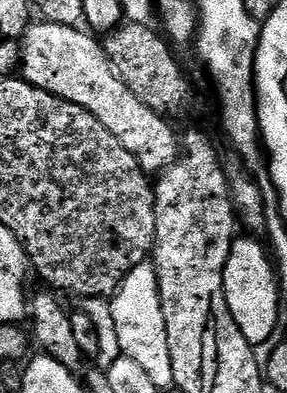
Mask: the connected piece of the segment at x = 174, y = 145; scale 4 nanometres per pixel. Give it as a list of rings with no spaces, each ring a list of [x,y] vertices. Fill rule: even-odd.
[[[46,21],[38,22],[32,22],[28,26],[27,36],[23,39],[22,78],[32,83],[34,87],[45,89],[73,105],[81,105],[81,109],[93,113],[93,117],[97,117],[97,121],[101,121],[101,125],[105,125],[105,129],[109,129],[109,133],[113,133],[113,137],[117,137],[117,141],[121,141],[121,145],[125,145],[129,149],[129,153],[133,153],[133,157],[137,157],[137,161],[144,171],[162,173],[172,167],[181,154],[180,132],[175,132],[163,120],[164,116],[160,112],[155,111],[145,101],[139,99],[133,93],[133,89],[129,89],[129,85],[125,85],[125,81],[115,72],[115,66],[111,64],[111,59],[102,42],[98,38],[95,40],[94,34],[86,35],[79,27],[66,27]]]

